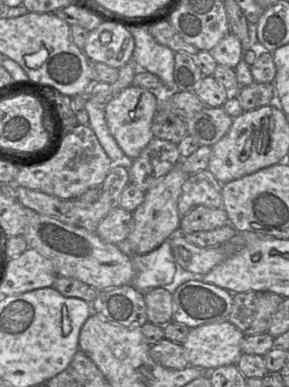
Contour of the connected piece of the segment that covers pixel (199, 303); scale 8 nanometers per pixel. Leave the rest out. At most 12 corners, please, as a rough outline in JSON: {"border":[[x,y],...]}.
{"border":[[198,280],[172,297],[172,321],[189,328],[227,321],[231,292]]}

